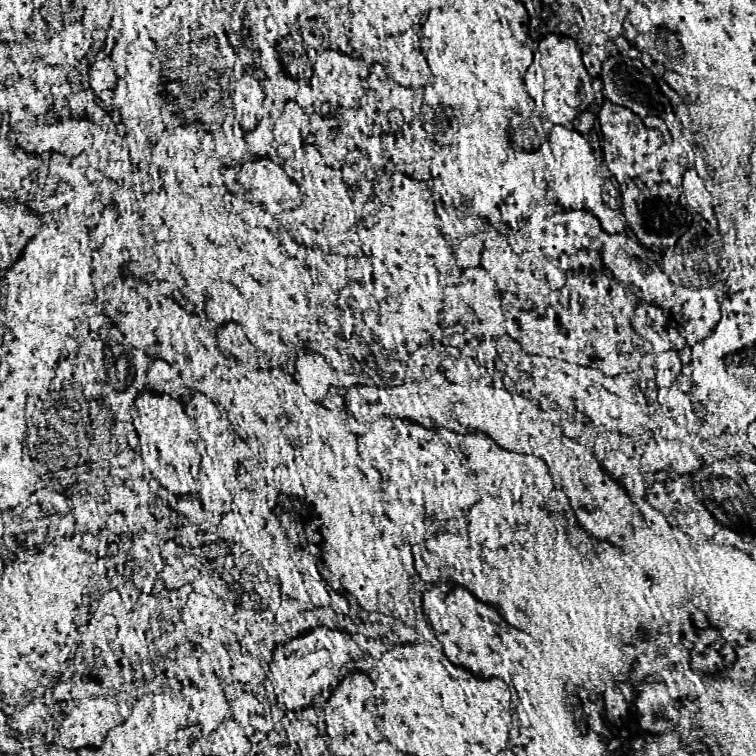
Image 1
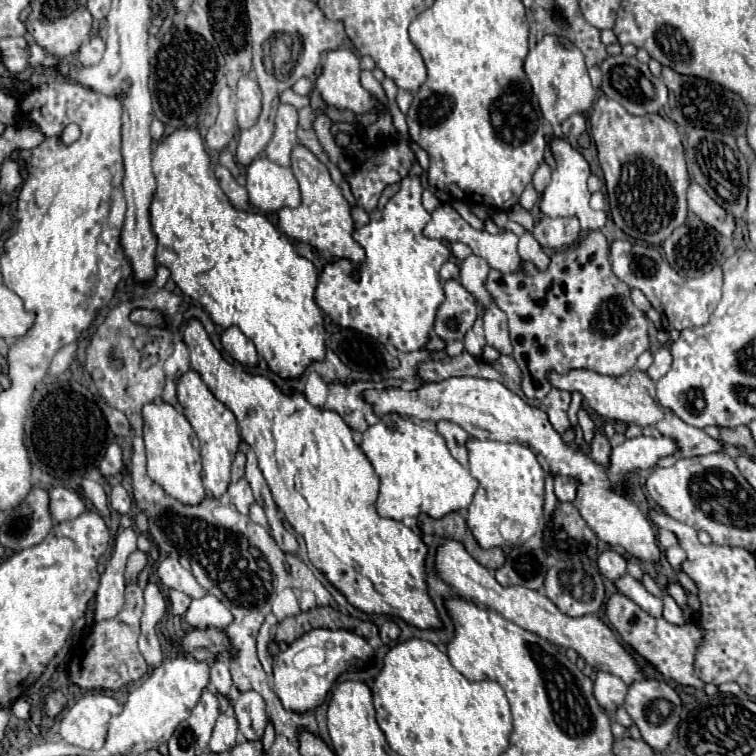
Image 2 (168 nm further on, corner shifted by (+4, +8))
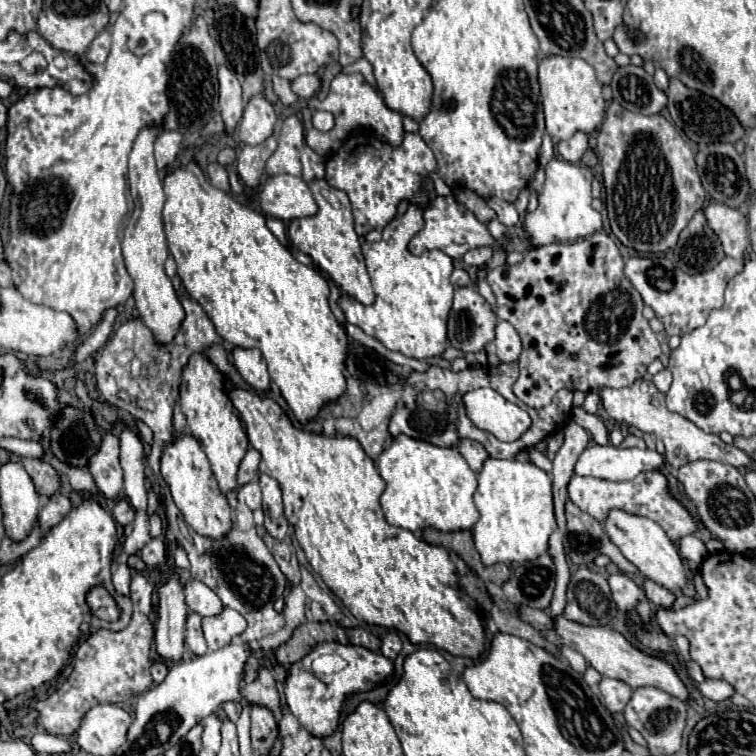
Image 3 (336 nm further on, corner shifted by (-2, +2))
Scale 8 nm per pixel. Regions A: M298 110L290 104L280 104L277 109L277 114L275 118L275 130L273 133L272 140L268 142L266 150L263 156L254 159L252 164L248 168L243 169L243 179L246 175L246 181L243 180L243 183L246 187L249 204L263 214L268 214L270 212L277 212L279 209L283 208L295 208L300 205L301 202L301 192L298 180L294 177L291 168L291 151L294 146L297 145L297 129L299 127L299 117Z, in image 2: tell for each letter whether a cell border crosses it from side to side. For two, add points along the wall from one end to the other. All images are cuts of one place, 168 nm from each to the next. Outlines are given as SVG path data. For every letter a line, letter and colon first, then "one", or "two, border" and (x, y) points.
A: two, border (263, 155), (282, 166), (290, 168)

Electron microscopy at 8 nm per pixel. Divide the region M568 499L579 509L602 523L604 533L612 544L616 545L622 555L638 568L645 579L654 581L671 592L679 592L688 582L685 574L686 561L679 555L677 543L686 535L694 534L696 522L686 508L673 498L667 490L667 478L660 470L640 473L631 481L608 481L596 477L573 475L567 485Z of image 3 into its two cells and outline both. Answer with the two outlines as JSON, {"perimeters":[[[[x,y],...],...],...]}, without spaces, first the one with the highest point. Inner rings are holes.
{"perimeters":[[[[660,470],[640,473],[631,481],[608,481],[596,477],[573,475],[567,485],[568,499],[597,521],[603,523],[611,509],[621,509],[634,515],[647,517],[664,529],[669,539],[677,544],[686,535],[694,534],[696,522],[686,508],[667,490],[667,478]]],[[[611,509],[602,523],[602,528],[611,543],[616,545],[622,555],[638,568],[639,574],[645,579],[654,581],[662,588],[675,593],[681,591],[688,582],[685,574],[686,561],[679,555],[679,547],[655,521],[621,509]]]]}

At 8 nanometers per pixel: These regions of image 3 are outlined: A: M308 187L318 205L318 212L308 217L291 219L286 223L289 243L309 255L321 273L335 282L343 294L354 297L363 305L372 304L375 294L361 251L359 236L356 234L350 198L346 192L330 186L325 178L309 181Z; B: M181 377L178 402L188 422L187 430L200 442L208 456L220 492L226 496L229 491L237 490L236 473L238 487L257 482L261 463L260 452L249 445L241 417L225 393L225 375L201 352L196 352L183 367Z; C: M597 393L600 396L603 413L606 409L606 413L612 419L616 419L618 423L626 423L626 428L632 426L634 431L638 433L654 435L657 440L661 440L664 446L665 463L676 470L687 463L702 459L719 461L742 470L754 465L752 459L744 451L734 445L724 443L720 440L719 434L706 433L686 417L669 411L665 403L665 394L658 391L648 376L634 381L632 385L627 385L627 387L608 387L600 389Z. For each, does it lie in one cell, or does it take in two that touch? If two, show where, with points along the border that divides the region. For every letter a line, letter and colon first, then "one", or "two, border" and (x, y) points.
A: one
B: two, border (250, 448), (239, 462), (237, 473)
C: one

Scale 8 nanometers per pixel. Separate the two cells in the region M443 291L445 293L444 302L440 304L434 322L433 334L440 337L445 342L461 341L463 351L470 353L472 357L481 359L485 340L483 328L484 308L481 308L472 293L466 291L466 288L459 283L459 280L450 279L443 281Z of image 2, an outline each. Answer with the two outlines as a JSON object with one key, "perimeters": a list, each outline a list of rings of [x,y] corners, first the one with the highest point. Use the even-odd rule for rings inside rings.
{"perimeters":[[[[459,280],[443,281],[444,302],[440,304],[433,334],[445,342],[461,341],[472,329],[479,315],[479,304]]],[[[479,308],[479,315],[477,321],[475,321],[472,329],[468,331],[468,334],[462,340],[463,351],[470,353],[472,357],[481,359],[484,346],[487,344],[485,340],[484,328],[483,328],[483,316],[485,314],[484,308]]]]}

